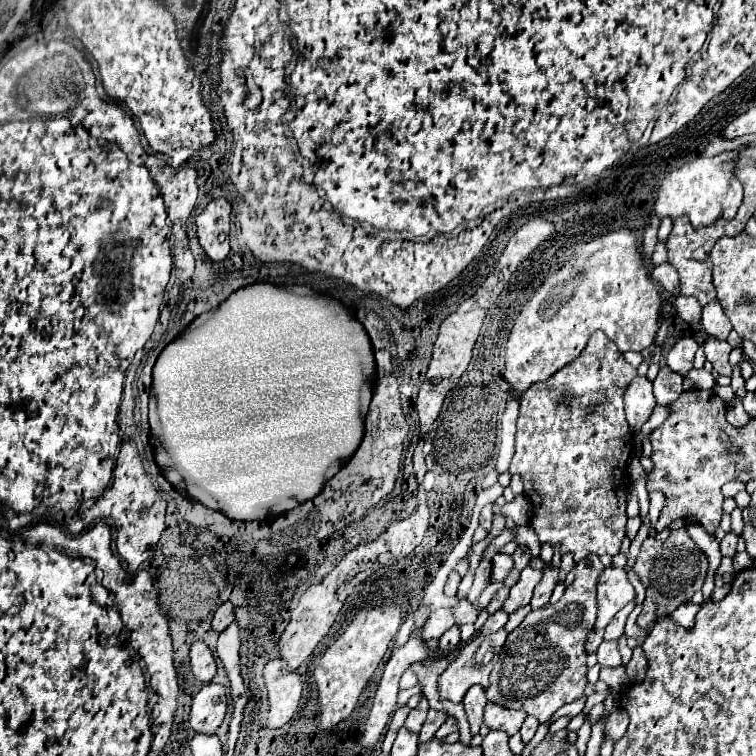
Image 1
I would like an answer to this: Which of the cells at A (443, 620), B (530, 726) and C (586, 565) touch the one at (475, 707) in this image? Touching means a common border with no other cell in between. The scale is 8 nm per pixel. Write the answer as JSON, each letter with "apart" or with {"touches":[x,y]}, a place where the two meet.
{"A":"apart","B":"apart","C":{"touches":[485,695]}}

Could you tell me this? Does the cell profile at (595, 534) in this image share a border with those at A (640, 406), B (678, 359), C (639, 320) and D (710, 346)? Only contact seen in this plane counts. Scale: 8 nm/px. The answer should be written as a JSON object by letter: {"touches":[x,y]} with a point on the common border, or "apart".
{"A":{"touches":[624,407]},"B":"apart","C":{"touches":[576,358]},"D":"apart"}

